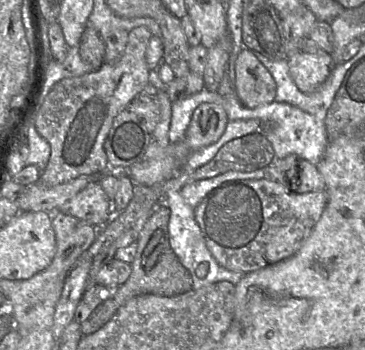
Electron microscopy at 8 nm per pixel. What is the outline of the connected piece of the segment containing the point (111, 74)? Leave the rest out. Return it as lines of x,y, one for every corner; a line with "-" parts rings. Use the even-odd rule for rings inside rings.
144,26
132,29
117,62
104,62
90,73
64,78
53,86
35,114
36,129
51,147
48,164
37,184
56,186
80,176
102,175
108,170
104,141
117,114
149,83
151,70
146,62
146,49
152,36

